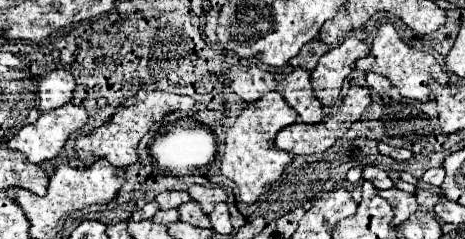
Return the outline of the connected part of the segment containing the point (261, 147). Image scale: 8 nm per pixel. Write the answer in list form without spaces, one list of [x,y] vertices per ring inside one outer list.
[[[268,92],[260,100],[252,102],[242,110],[236,124],[226,132],[226,152],[222,156],[222,174],[230,178],[238,190],[244,204],[254,204],[268,188],[282,176],[286,166],[292,162],[292,154],[274,146],[278,130],[294,124],[298,118],[296,110],[290,108],[278,92]]]

